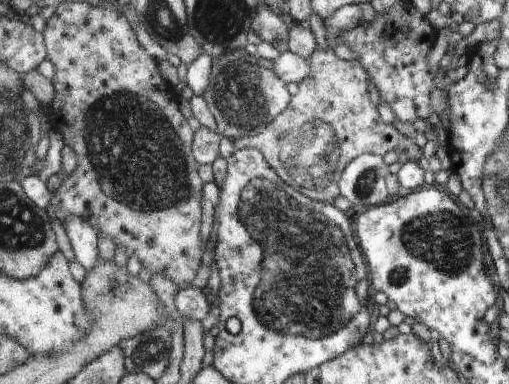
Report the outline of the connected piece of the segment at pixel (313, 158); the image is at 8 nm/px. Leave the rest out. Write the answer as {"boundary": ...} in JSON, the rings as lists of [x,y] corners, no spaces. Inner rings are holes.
{"boundary":[[[328,29],[326,41],[329,46],[317,47],[309,57],[310,75],[299,83],[296,95],[284,112],[258,135],[234,141],[236,150],[261,150],[283,182],[327,204],[333,204],[338,197],[340,173],[358,156],[374,154],[383,157],[388,151],[406,151],[410,160],[418,161],[423,153],[412,138],[398,133],[393,124],[380,123],[378,113],[368,99],[366,69],[357,60],[340,61],[335,54],[336,39],[336,32]]]}

